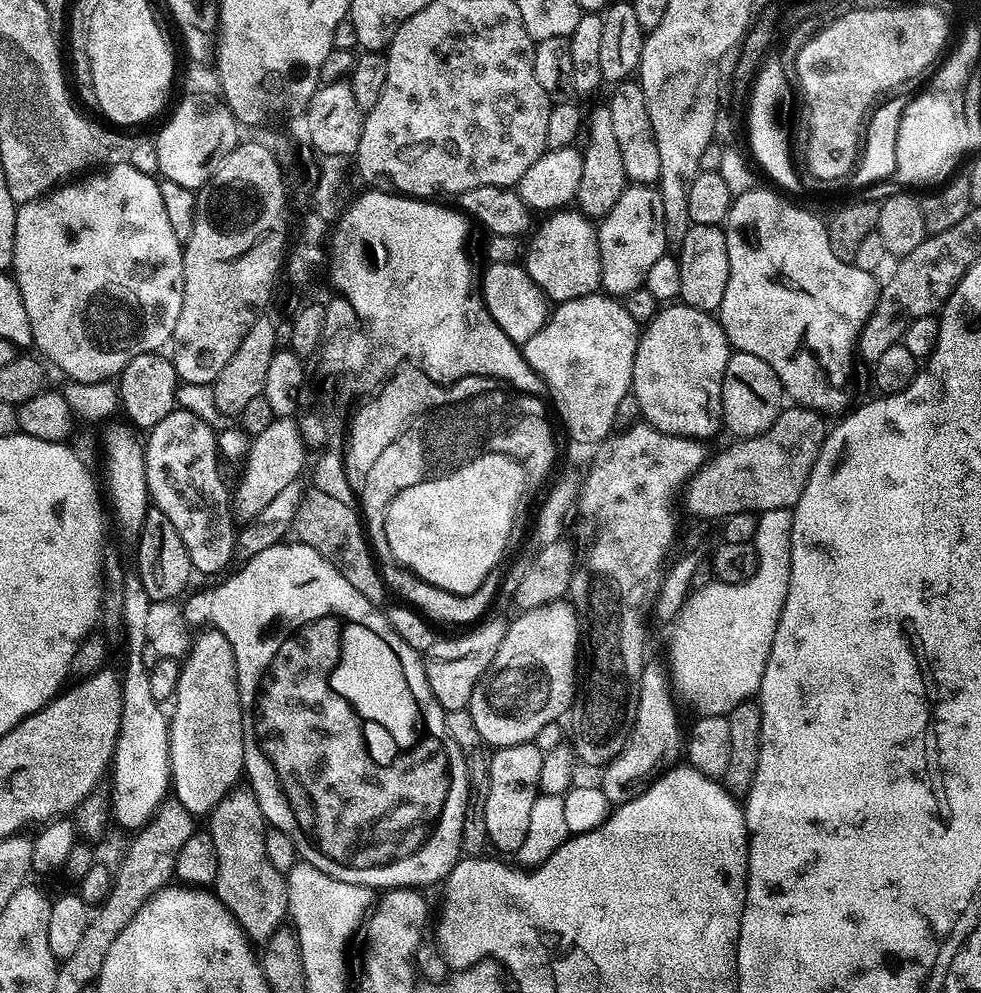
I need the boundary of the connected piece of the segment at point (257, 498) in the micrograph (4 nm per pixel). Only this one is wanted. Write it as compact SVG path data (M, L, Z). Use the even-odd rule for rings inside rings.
M272 418L257 436L251 437L248 454L243 457L244 473L240 485L234 488L234 516L237 521L247 522L262 514L262 509L286 486L297 483L304 468L306 449L300 437L300 426L292 418Z

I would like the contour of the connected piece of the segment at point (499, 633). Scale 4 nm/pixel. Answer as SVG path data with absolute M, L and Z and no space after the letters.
M487 620L477 623L469 631L473 631L469 636L460 636L457 640L436 638L428 652L423 653L424 673L430 682L430 690L445 712L467 708L474 694L474 686L478 686L498 646L502 646L502 638L506 634L508 624L500 620Z

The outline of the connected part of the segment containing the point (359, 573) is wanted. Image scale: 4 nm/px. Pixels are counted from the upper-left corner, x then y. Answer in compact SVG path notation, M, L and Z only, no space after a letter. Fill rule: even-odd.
M309 487L298 502L291 535L299 543L310 546L310 550L318 550L318 554L329 560L342 574L342 578L346 578L346 582L350 582L350 586L354 586L354 590L362 594L362 598L366 598L371 604L383 605L384 596L386 597L384 577L378 564L376 568L377 561L361 513L355 507L346 506L333 496L324 494L322 490Z

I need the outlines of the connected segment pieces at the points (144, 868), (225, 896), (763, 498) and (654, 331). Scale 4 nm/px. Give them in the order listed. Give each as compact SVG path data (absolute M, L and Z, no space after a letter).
M175 798L161 801L148 823L133 835L136 837L125 850L120 865L115 865L110 894L89 919L86 934L82 934L82 942L74 949L72 960L82 964L88 960L96 969L102 966L114 938L118 938L118 934L126 930L126 926L138 914L138 910L142 910L144 903L173 879L178 850L182 850L186 838L190 838L197 830L197 817L188 812L182 802Z
M236 786L212 809L206 823L206 830L214 838L214 850L218 850L218 874L214 885L217 898L232 911L232 917L243 926L249 940L268 941L288 916L288 882L285 873L274 870L266 854L266 821L258 806L258 798L247 787Z
M799 406L785 407L778 414L774 426L757 436L737 439L736 444L724 448L716 457L705 459L704 465L688 481L683 489L684 504L692 516L701 516L704 520L723 521L734 514L793 509L802 498L802 490L814 470L814 462L818 462L820 451L824 445L824 437L828 435L829 425L824 425L825 417L812 408Z
M672 302L661 307L652 321L643 325L634 354L631 395L634 400L636 396L636 404L644 415L641 417L659 432L685 436L687 440L708 442L722 428L724 415L720 391L729 355L730 345L724 327L715 315L694 310L683 302Z

